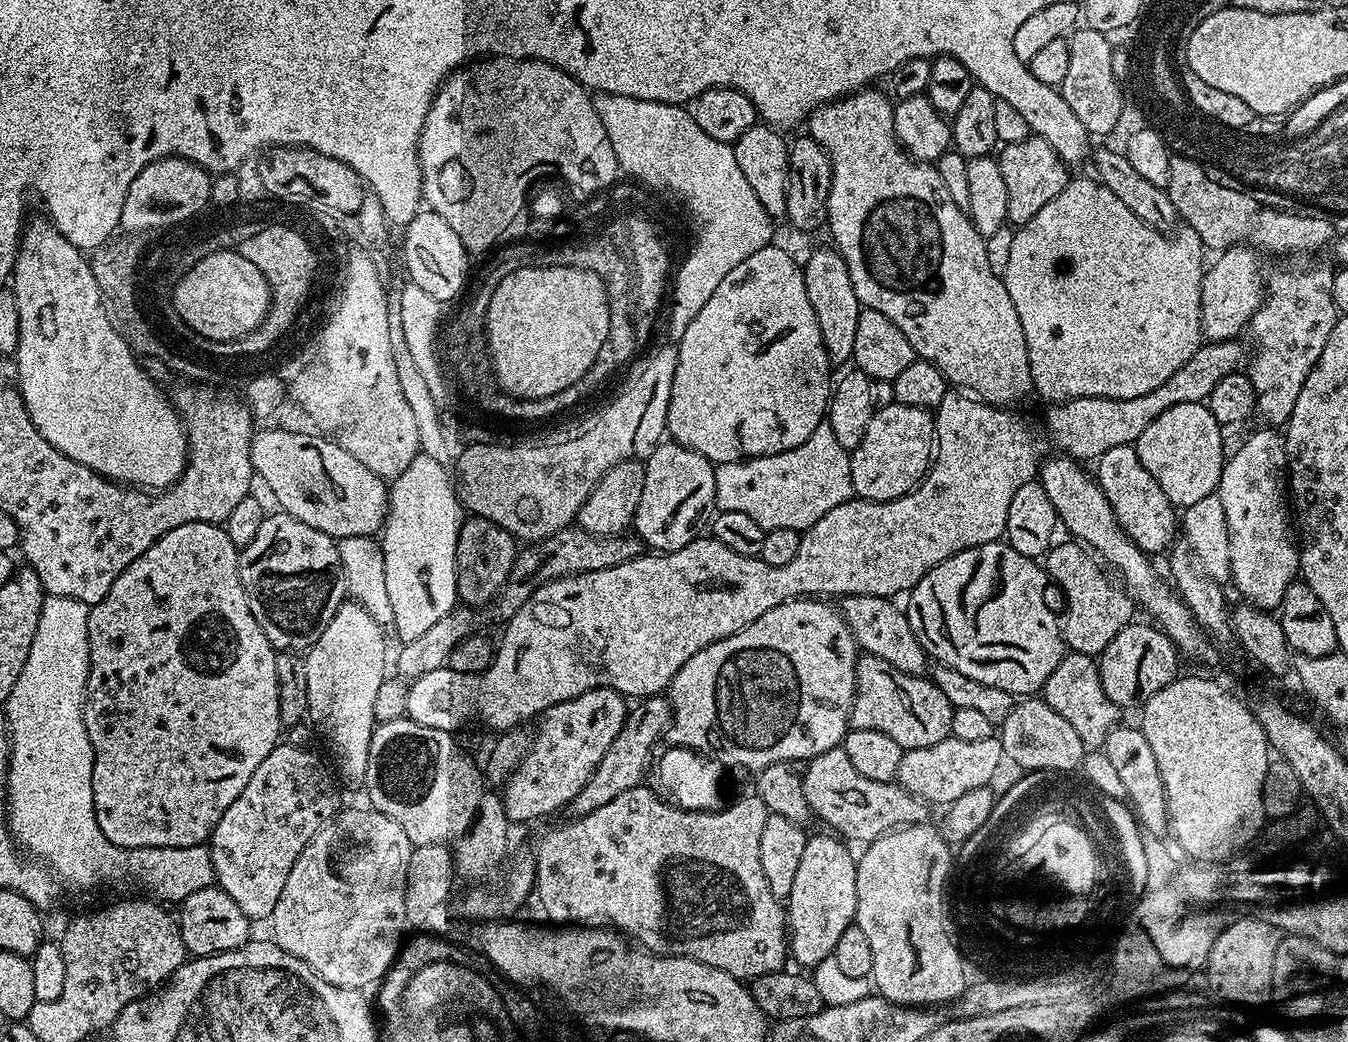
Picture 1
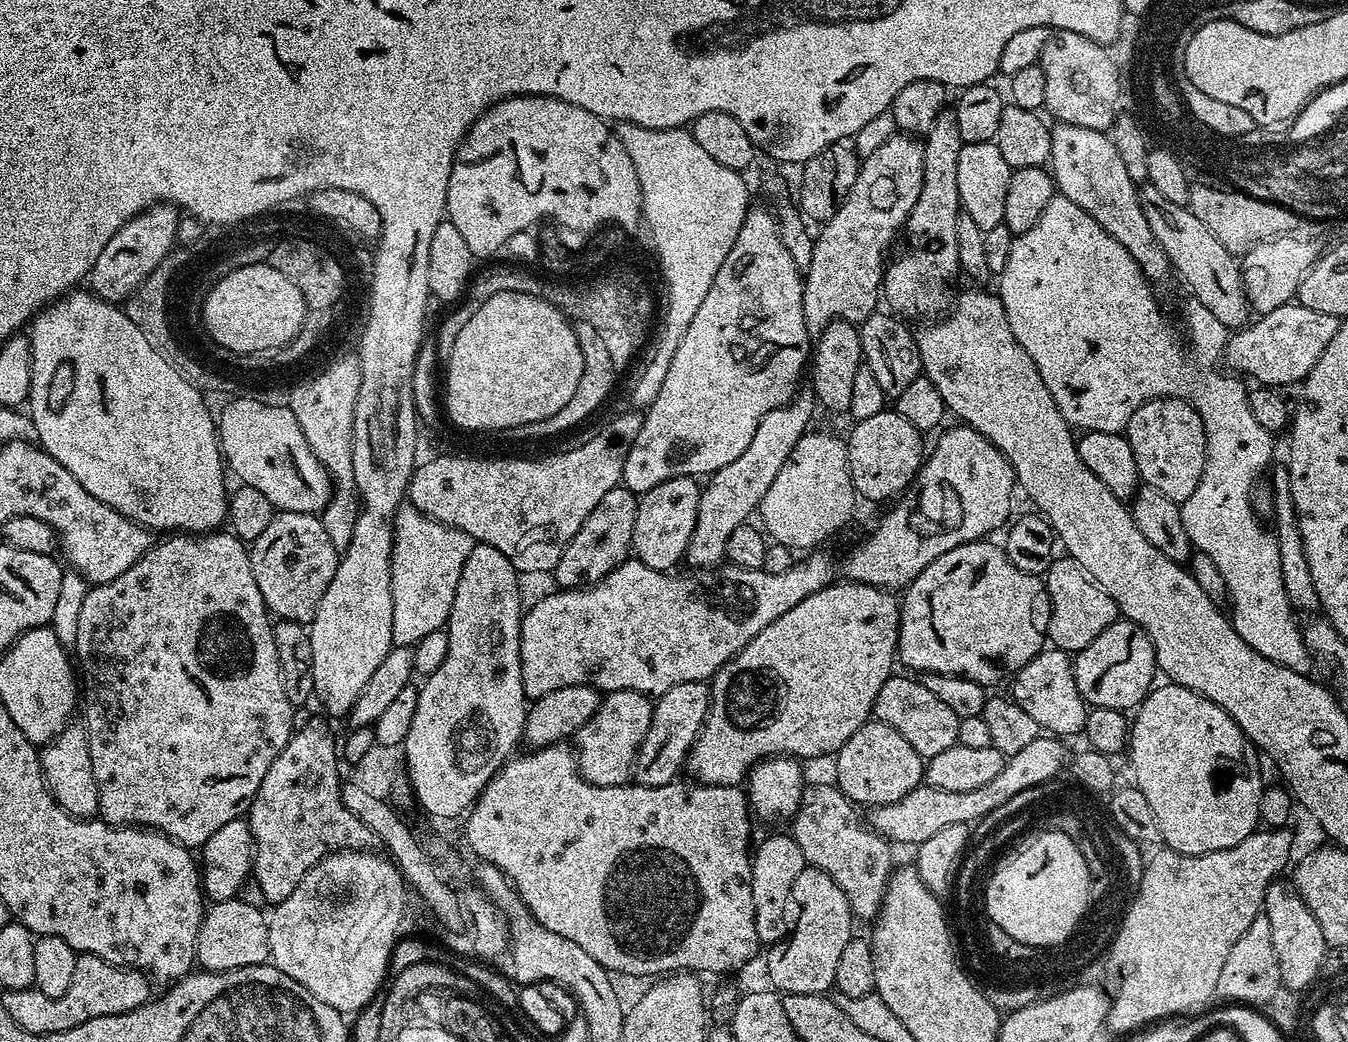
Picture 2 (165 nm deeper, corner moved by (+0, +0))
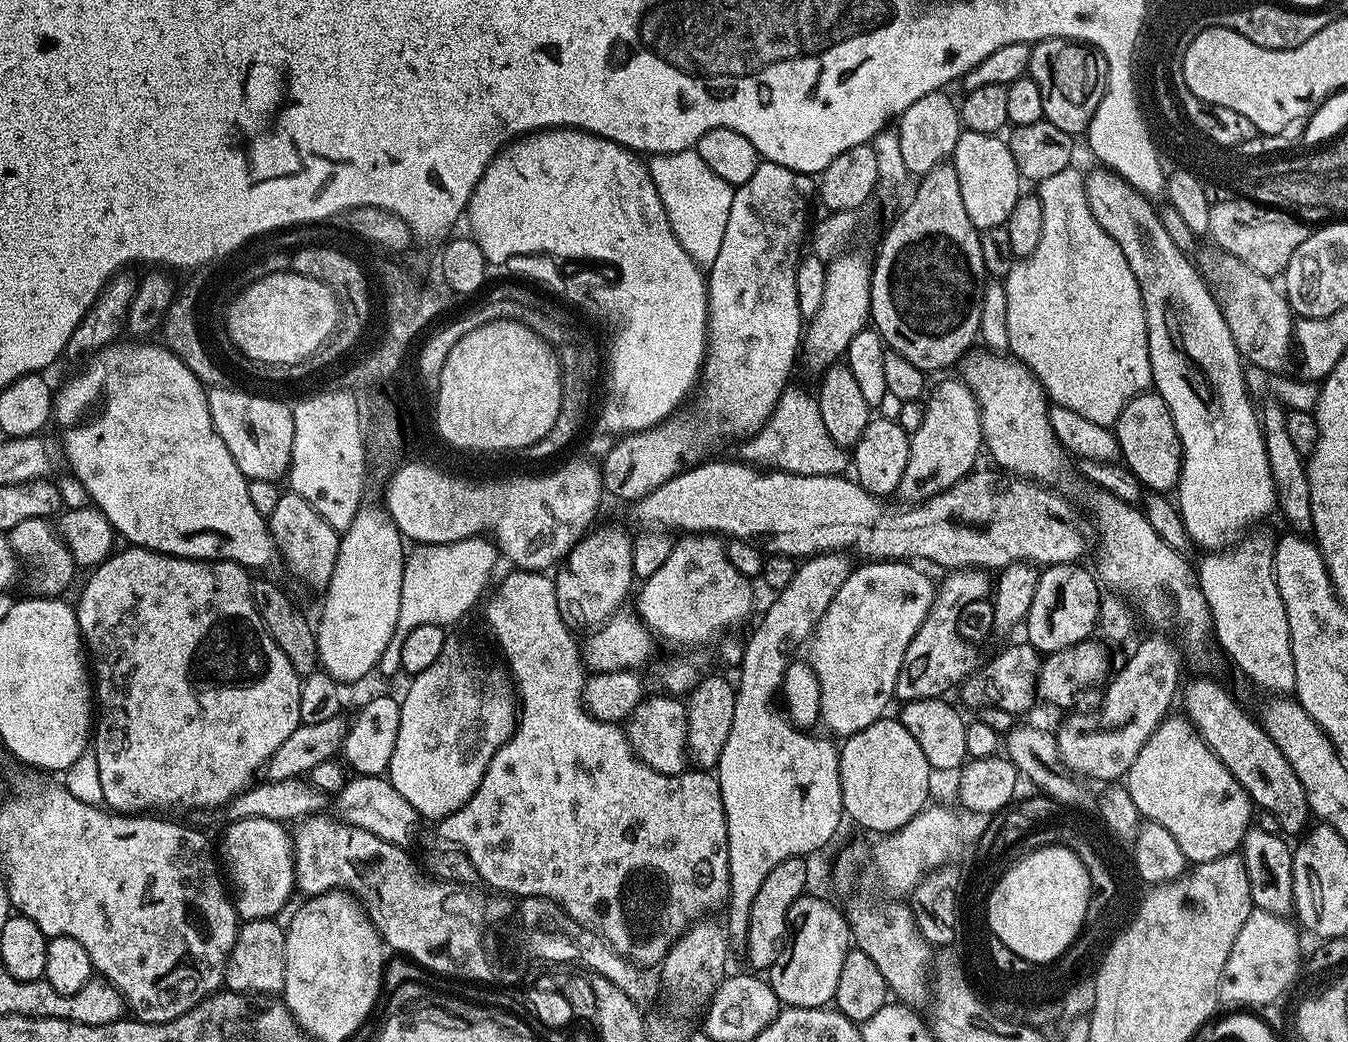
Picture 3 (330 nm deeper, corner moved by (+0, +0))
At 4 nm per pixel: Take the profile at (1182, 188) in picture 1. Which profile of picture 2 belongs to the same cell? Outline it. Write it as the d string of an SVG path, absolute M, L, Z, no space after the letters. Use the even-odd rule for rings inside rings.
M1215 183L1192 184L1190 198L1186 205L1196 215L1198 222L1226 246L1226 250L1233 254L1249 252L1255 244L1261 244L1263 240L1272 240L1275 236L1287 236L1297 231L1296 227L1302 224L1301 217L1277 204L1271 204L1268 200L1258 200L1254 197L1243 197L1220 193Z

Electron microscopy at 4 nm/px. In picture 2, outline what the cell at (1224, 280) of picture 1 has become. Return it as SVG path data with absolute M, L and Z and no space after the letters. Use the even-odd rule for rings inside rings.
M1296 234L1275 236L1272 240L1255 244L1249 252L1243 253L1244 293L1248 295L1253 313L1263 314L1278 310L1278 306L1289 303L1299 293L1302 278L1314 266L1322 248L1312 240L1299 240L1298 237Z

